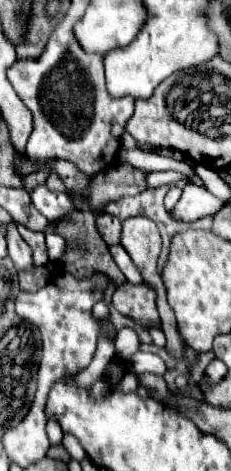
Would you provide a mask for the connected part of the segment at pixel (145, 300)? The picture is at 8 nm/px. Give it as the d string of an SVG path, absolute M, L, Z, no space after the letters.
M128 281L122 283L112 297L112 305L120 313L140 321L142 325L160 323L160 317L156 311L156 291L148 283L140 283L140 285L134 285Z

